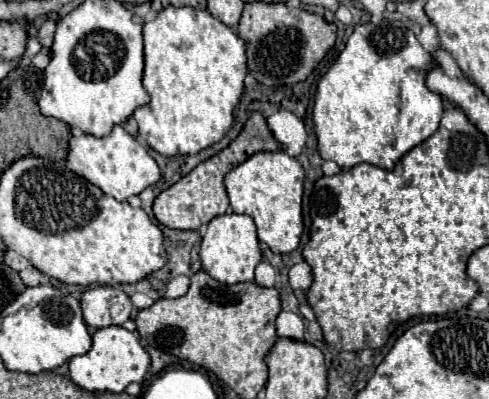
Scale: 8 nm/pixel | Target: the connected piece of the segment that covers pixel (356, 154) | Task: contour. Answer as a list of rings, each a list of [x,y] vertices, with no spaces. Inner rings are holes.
[[[384,20],[382,24],[358,24],[346,42],[346,48],[320,78],[314,98],[314,130],[318,134],[318,152],[324,160],[334,160],[340,168],[356,164],[372,164],[392,170],[396,162],[414,146],[428,140],[440,126],[444,114],[442,96],[430,92],[426,76],[438,66],[432,52],[428,52],[416,38],[414,30],[402,20]]]

